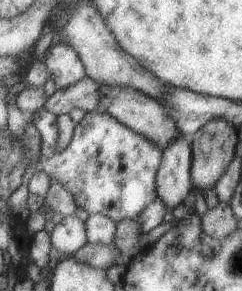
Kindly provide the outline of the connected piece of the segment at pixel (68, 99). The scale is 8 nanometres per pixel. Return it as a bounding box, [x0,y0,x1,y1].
[40,76,99,116]

